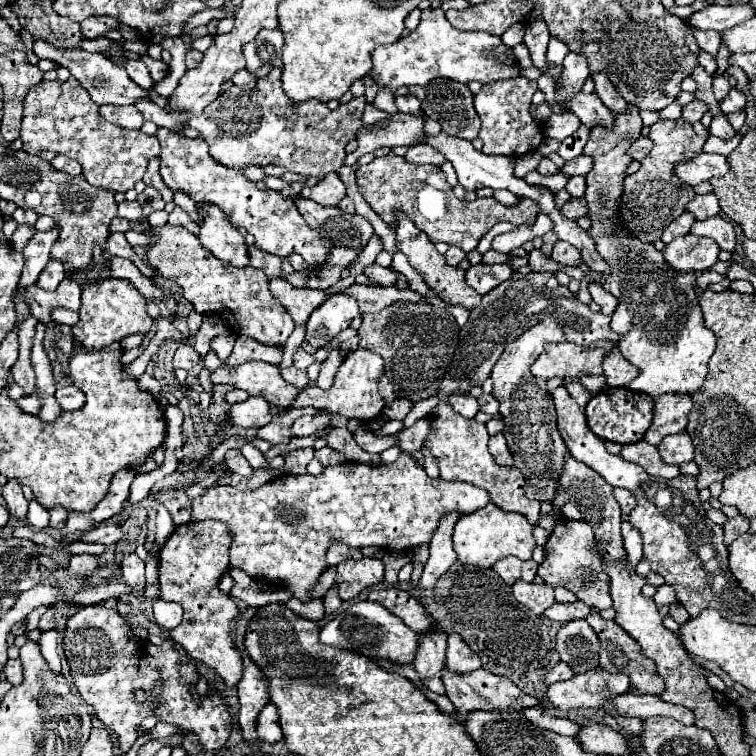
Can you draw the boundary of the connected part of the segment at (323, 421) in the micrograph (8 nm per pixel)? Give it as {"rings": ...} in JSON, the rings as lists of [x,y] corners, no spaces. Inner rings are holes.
{"rings":[[[322,410],[322,414],[318,414],[318,416],[302,416],[294,422],[292,432],[294,432],[294,436],[312,436],[312,434],[328,428],[330,420],[332,420],[332,412],[326,412],[326,410]]]}

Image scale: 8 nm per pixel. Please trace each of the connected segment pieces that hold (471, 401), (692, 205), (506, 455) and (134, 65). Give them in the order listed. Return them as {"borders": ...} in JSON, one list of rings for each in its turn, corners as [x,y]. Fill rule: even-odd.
{"borders":[[[[454,394],[454,396],[450,398],[450,404],[452,404],[452,408],[454,408],[458,414],[462,414],[464,418],[474,418],[474,416],[478,414],[478,402],[476,402],[476,398],[470,396],[470,394]]],[[[702,194],[702,196],[694,196],[688,206],[686,212],[690,212],[696,220],[706,220],[710,216],[720,214],[720,204],[716,194]]],[[[504,434],[492,436],[488,448],[490,448],[490,454],[494,456],[494,460],[496,460],[498,466],[508,466],[508,468],[512,466],[512,454],[510,454],[510,450],[508,450],[508,446],[506,446]]],[[[128,60],[128,62],[124,64],[124,68],[126,68],[128,76],[130,76],[138,86],[142,86],[144,90],[150,90],[150,88],[154,86],[154,80],[150,78],[148,68],[146,68],[146,64],[144,64],[142,60]]]]}

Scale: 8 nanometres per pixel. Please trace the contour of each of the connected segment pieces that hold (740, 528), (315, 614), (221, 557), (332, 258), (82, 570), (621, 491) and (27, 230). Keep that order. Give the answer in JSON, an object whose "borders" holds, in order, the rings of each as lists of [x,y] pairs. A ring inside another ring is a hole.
{"borders":[[[[736,516],[732,520],[726,520],[726,524],[722,526],[724,528],[724,544],[730,546],[738,536],[742,536],[744,532],[748,532],[748,526],[750,526],[750,522],[746,522],[740,516]]],[[[292,598],[292,600],[290,600],[286,606],[288,606],[290,610],[294,610],[296,614],[302,614],[304,618],[310,618],[310,620],[314,620],[314,622],[324,620],[324,608],[322,608],[322,602],[320,602],[320,600],[302,602],[302,600]]],[[[202,520],[188,522],[176,528],[160,550],[160,598],[168,602],[178,602],[184,608],[184,618],[180,626],[170,630],[170,638],[184,646],[192,660],[204,662],[214,668],[228,688],[236,688],[240,682],[244,666],[242,654],[234,648],[228,634],[232,620],[238,614],[234,600],[218,590],[220,576],[228,570],[228,550],[230,550],[230,528],[226,522]]],[[[334,246],[330,250],[330,254],[326,256],[326,264],[332,264],[332,266],[348,266],[354,258],[356,258],[356,250]]],[[[76,554],[72,556],[70,560],[70,568],[68,572],[74,574],[74,576],[80,576],[80,574],[88,574],[92,570],[98,568],[98,556],[90,556],[90,554]]],[[[614,488],[614,498],[618,500],[618,504],[620,504],[624,514],[630,514],[636,508],[636,498],[626,488]]],[[[18,224],[18,226],[16,226],[16,232],[14,232],[14,236],[12,236],[12,248],[14,248],[14,250],[22,250],[34,234],[36,234],[36,228],[34,228],[34,226]]]]}

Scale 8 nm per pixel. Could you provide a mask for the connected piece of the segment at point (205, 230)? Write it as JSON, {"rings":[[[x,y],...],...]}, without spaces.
{"rings":[[[202,206],[198,208],[198,212],[200,216],[204,216],[204,224],[200,226],[200,236],[198,236],[200,244],[222,262],[246,268],[250,264],[250,258],[244,234],[232,228],[222,210],[216,206]]]}

